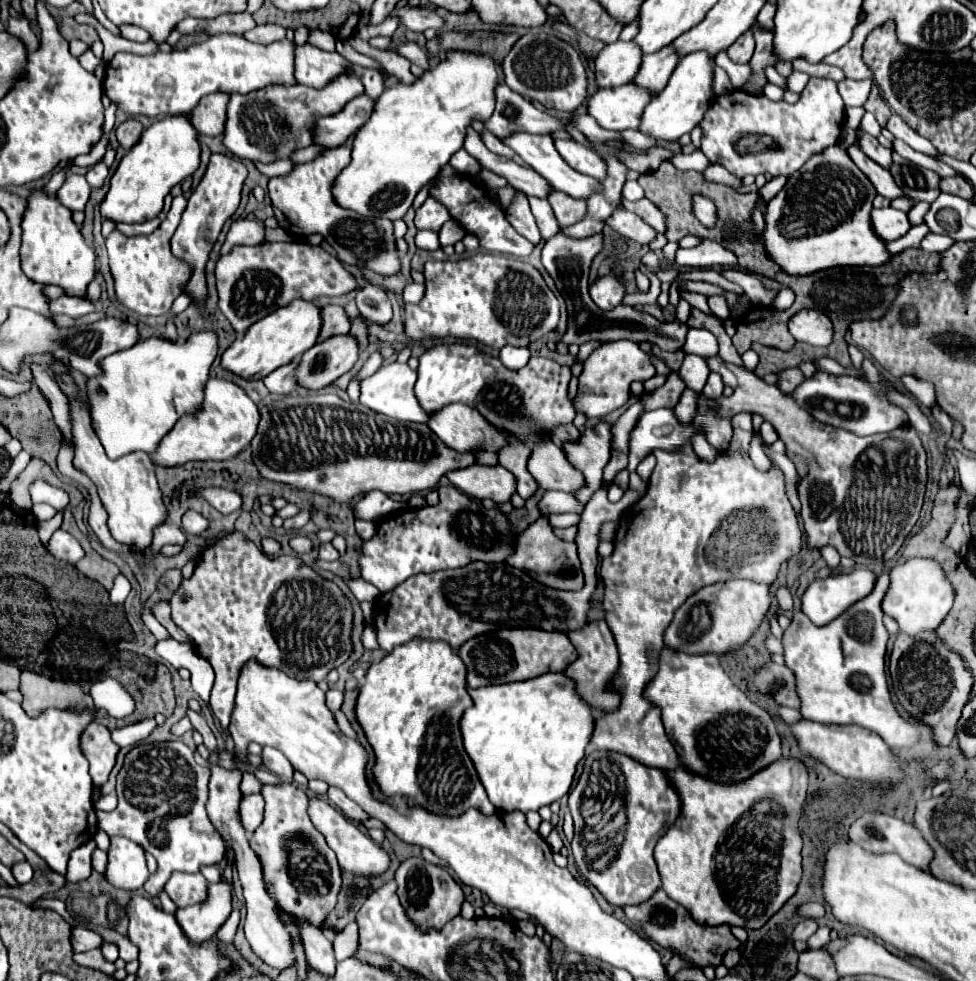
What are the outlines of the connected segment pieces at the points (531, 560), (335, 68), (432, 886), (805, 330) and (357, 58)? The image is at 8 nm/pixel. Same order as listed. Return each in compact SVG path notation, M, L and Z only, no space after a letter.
M542 515L538 521L534 521L526 531L522 531L516 537L516 551L512 557L506 559L506 563L528 571L534 579L538 579L540 583L554 587L554 589L578 591L582 587L582 571L580 571L576 543L568 543L568 541L558 539L554 535L552 527L548 525L548 515Z
M306 43L306 45L294 45L294 57L296 57L294 61L296 81L302 85L320 89L342 73L340 57L336 51L328 53Z
M408 857L406 861L402 861L402 865L396 871L396 883L398 883L400 903L406 907L408 915L424 929L428 927L440 929L442 925L446 925L452 917L460 913L464 891L456 883L450 869L444 865L430 863L422 857Z
M802 309L798 311L790 323L790 333L796 341L810 343L814 347L828 347L832 341L832 323L824 313Z
M338 41L336 43L336 51L352 65L378 69L378 63L374 59L355 51L348 41Z

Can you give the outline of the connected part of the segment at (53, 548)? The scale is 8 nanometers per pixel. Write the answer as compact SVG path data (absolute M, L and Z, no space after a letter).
M58 529L52 539L48 541L48 547L46 547L56 559L60 561L66 561L70 565L76 565L80 559L82 559L82 547L80 543L76 541L74 535L70 535L68 531L64 529Z

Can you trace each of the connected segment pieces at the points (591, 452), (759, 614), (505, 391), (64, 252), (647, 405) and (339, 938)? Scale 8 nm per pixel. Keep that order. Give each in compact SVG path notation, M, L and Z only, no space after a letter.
M598 423L594 427L588 427L578 443L566 445L566 455L570 463L586 477L586 485L576 493L576 499L582 503L588 503L588 499L602 485L602 469L610 459L610 441L610 425Z
M732 579L724 583L708 585L696 591L688 601L676 611L672 623L664 633L664 643L672 651L682 651L688 655L702 653L724 653L732 647L744 645L754 631L764 621L772 605L770 585L754 583L748 579Z
M436 345L420 357L418 381L416 381L416 399L420 401L420 407L428 415L438 413L444 405L450 405L454 401L470 405L470 407L478 409L492 425L506 431L514 441L524 441L526 445L534 447L540 441L550 439L554 427L566 425L574 419L576 413L572 409L572 403L568 401L568 383L570 383L570 367L560 365L560 363L546 359L546 357L532 357L526 367L522 367L518 371L510 371L498 359L478 351L476 347Z
M34 189L26 199L26 211L22 217L22 247L20 247L22 271L44 285L60 285L68 295L84 297L88 283L96 275L96 255L90 249L72 221L72 211L60 205L56 195L48 195L44 189Z
M678 373L668 375L666 383L658 389L654 389L652 393L642 393L640 403L644 405L644 411L652 411L652 409L660 409L660 407L674 407L682 395L682 391L686 389L684 381L680 379Z
M350 923L341 932L336 934L333 940L333 947L336 949L336 959L342 961L350 957L356 951L358 944L358 925Z

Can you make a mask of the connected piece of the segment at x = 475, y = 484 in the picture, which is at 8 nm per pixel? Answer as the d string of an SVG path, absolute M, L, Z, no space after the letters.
M470 465L446 475L450 483L462 493L476 499L492 499L494 503L506 503L516 493L516 477L504 467Z

